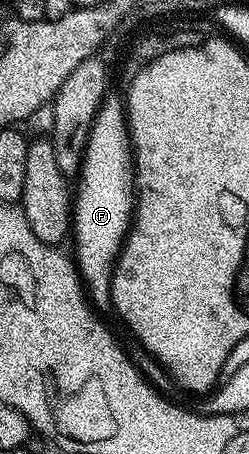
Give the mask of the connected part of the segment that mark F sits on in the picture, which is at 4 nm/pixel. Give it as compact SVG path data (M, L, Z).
M114 94L104 99L89 134L87 153L73 200L73 240L80 277L90 303L100 313L111 312L111 275L133 220L133 145L125 104Z

